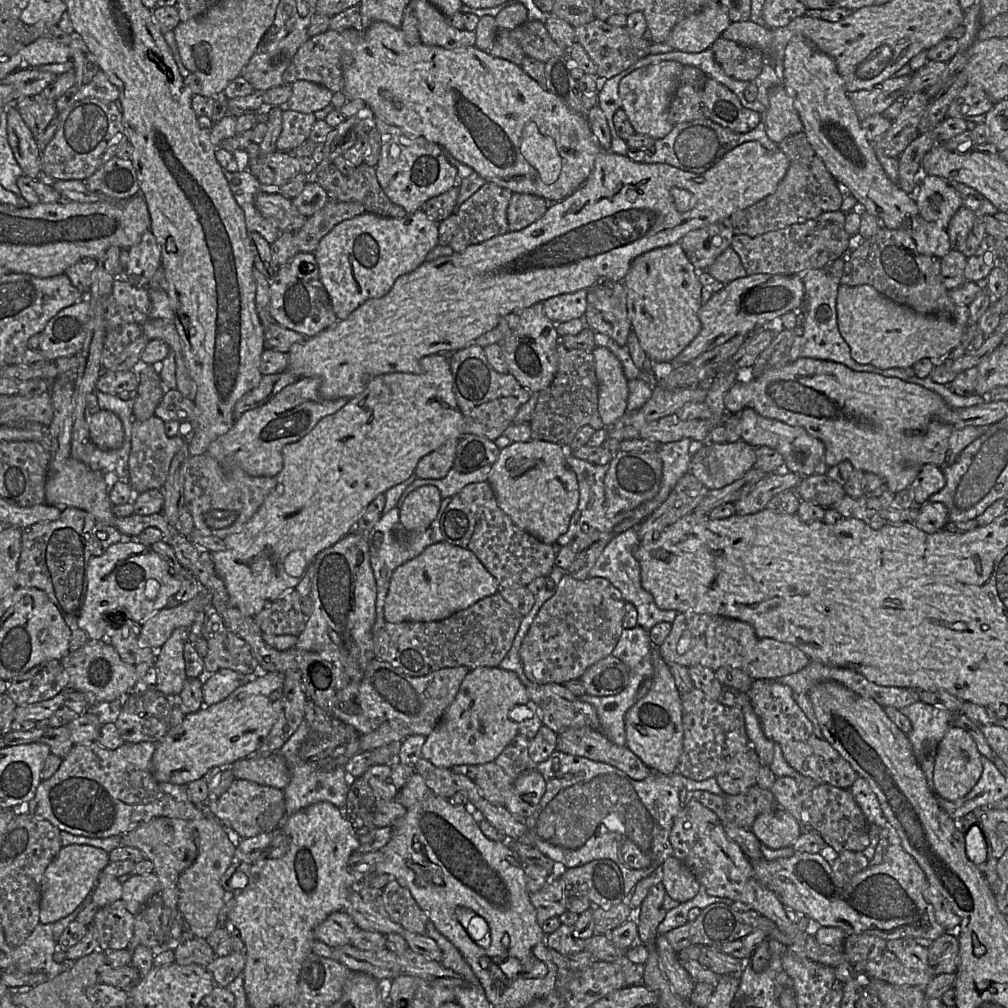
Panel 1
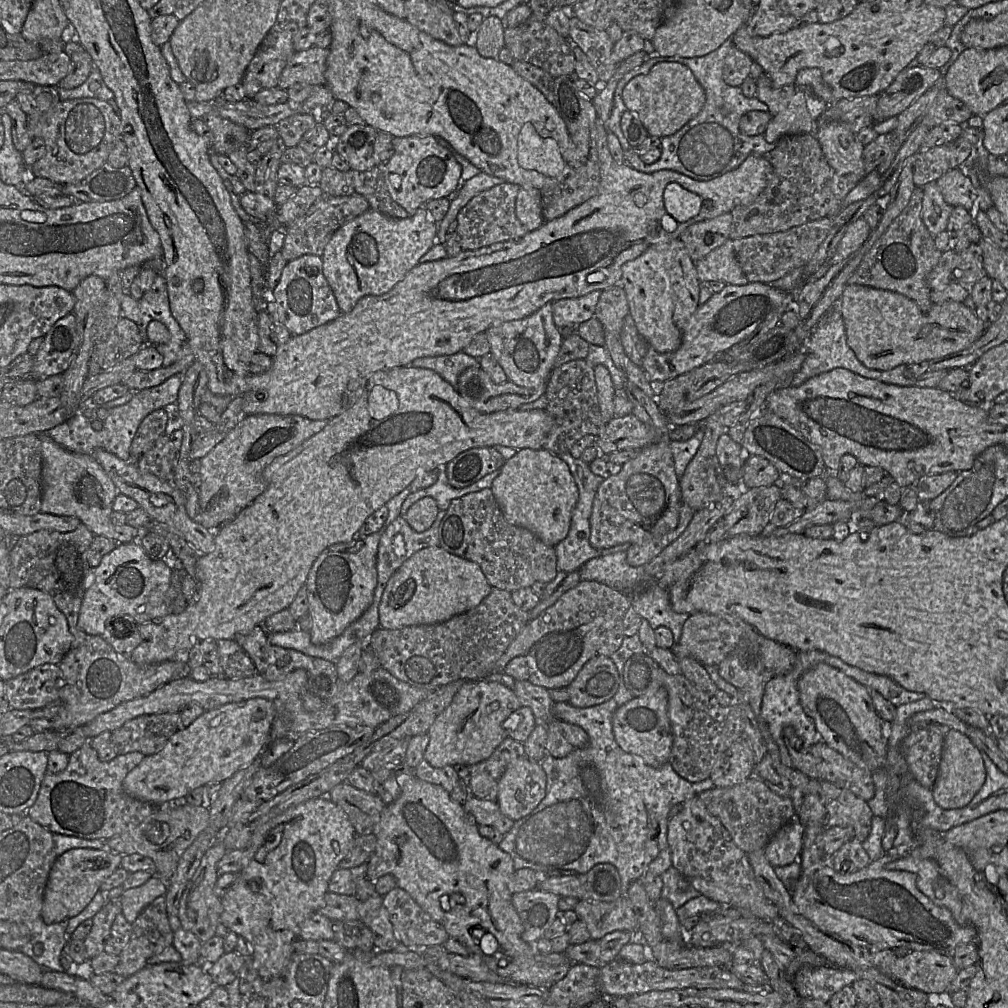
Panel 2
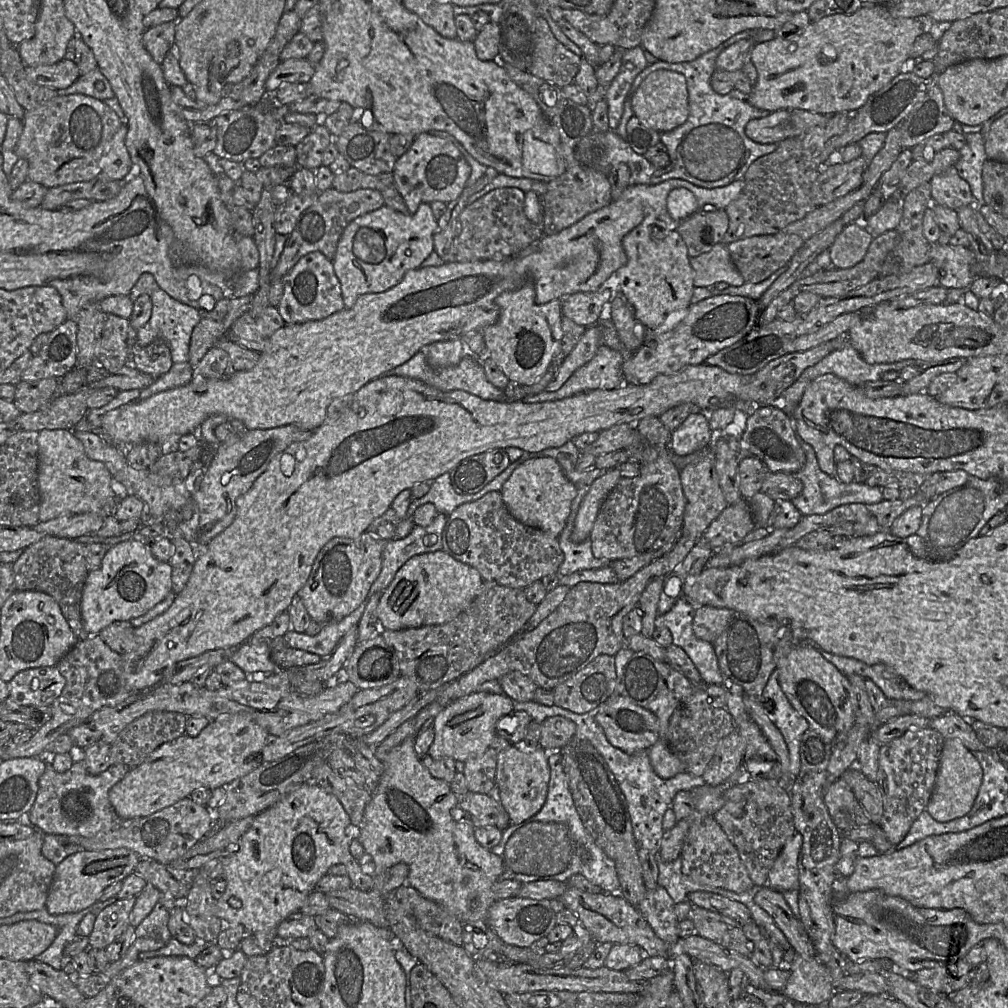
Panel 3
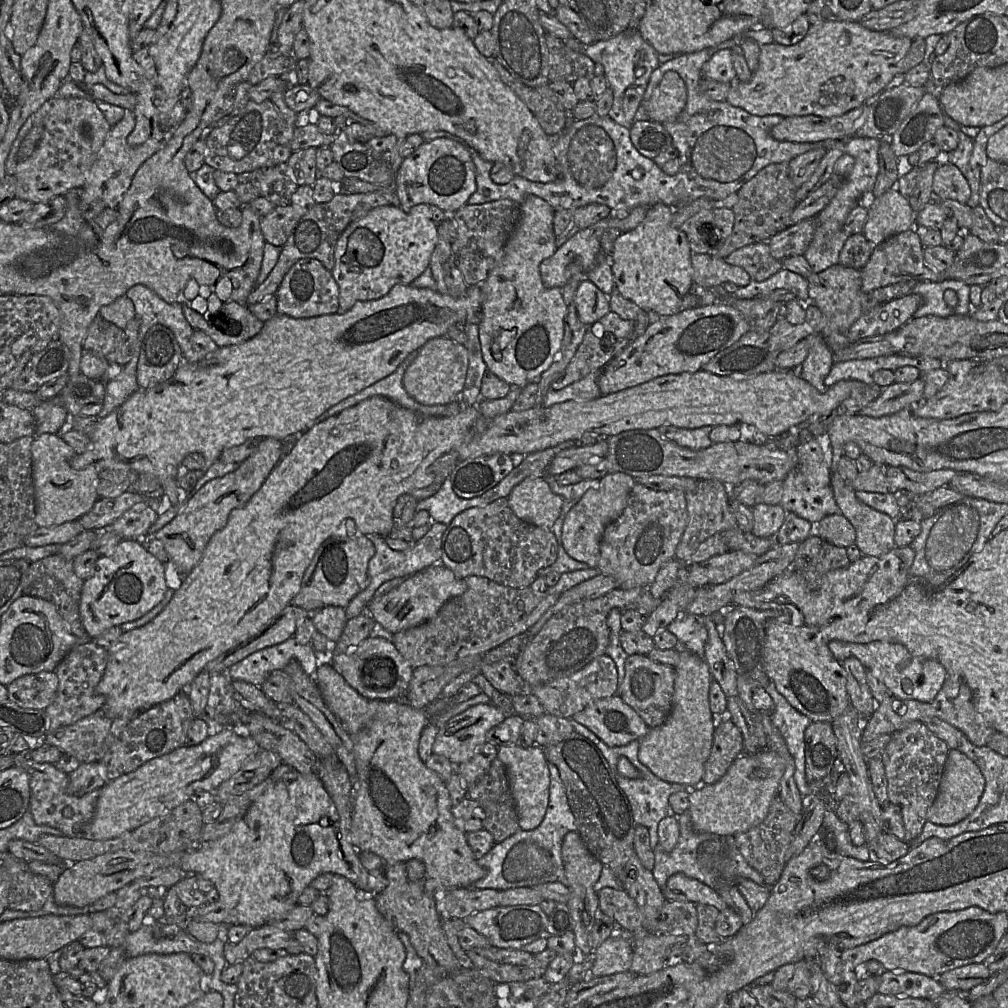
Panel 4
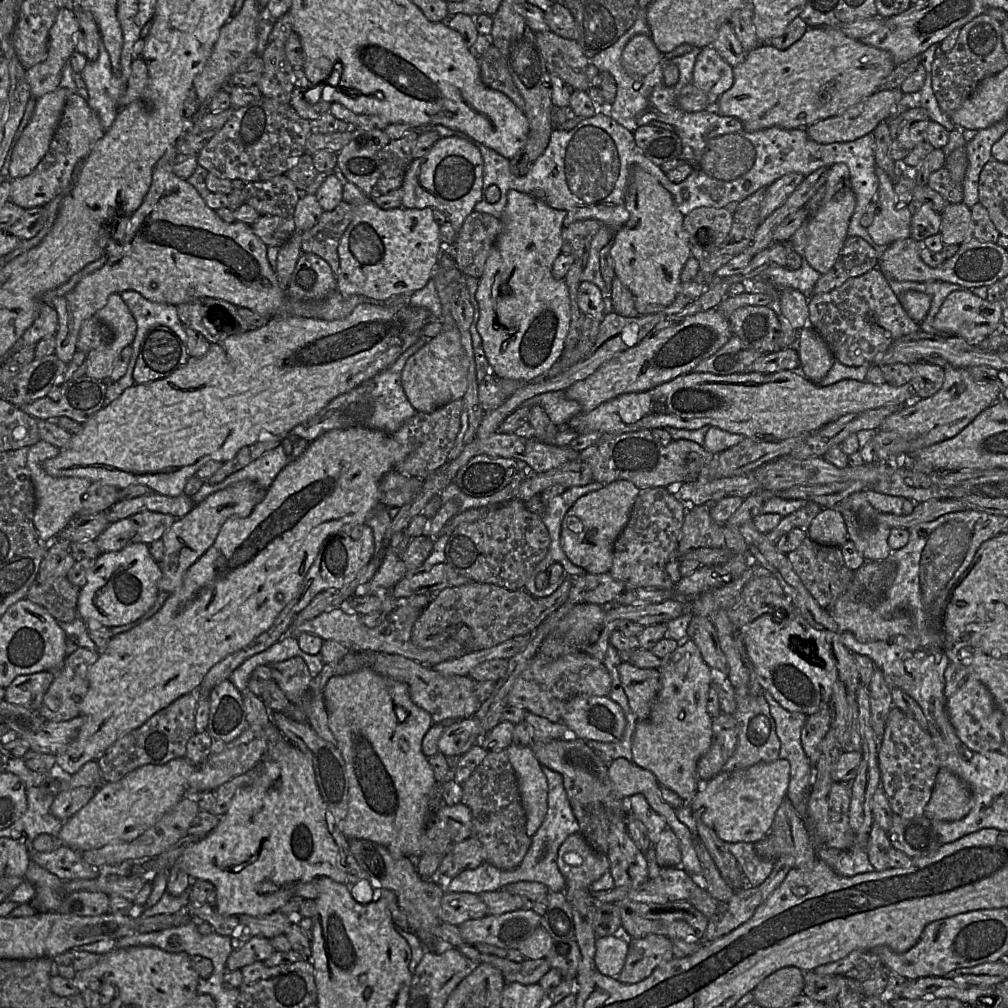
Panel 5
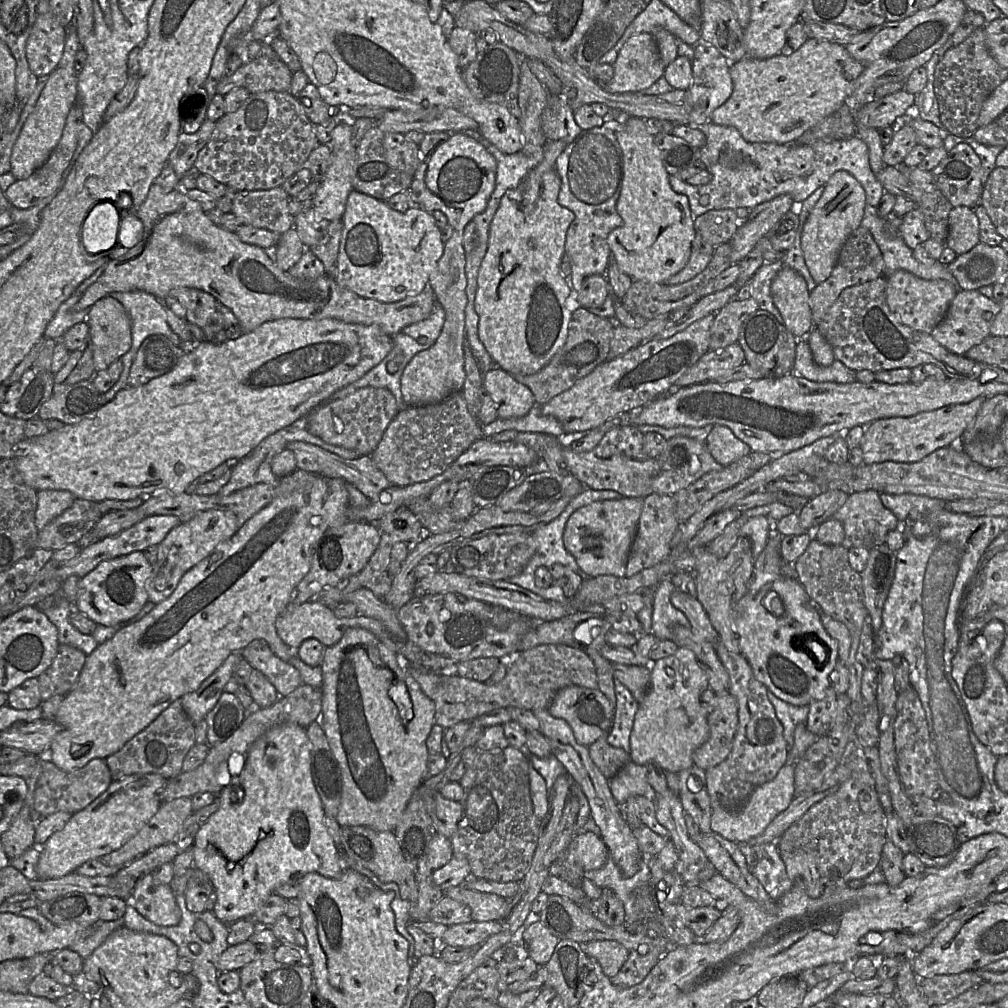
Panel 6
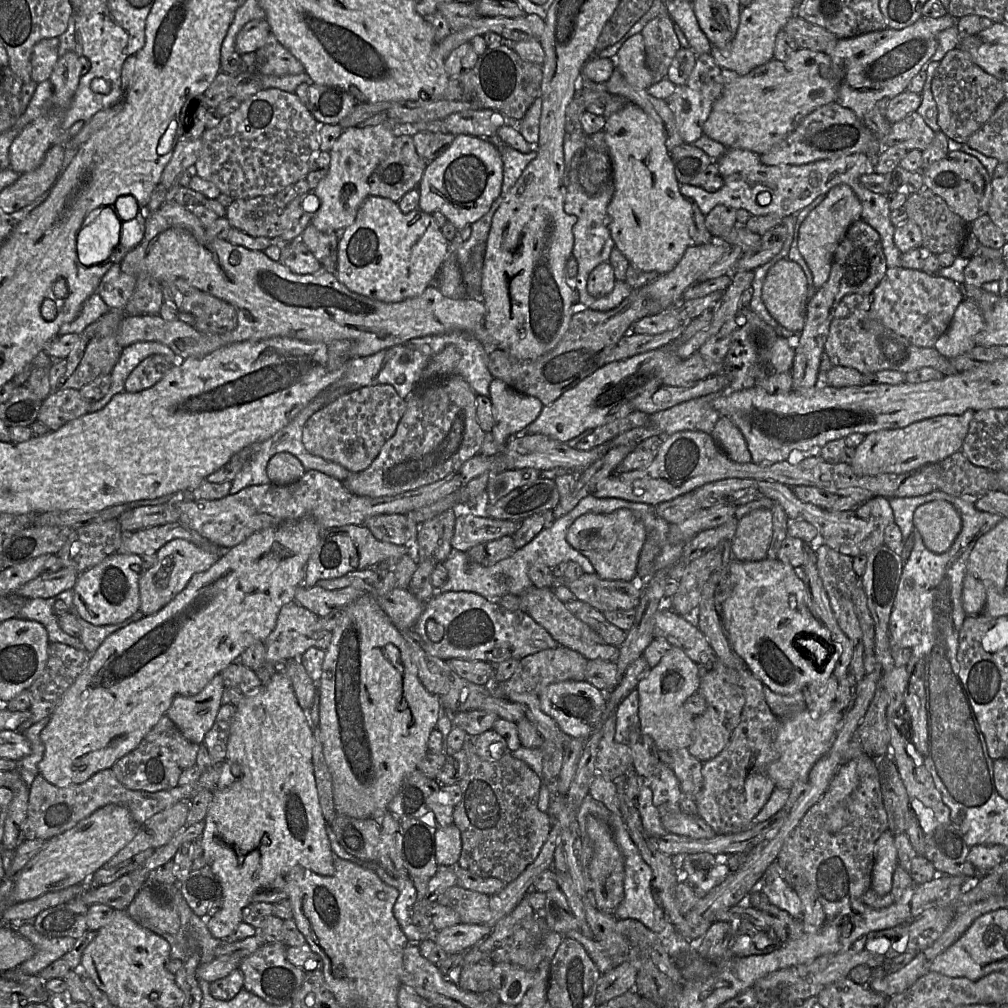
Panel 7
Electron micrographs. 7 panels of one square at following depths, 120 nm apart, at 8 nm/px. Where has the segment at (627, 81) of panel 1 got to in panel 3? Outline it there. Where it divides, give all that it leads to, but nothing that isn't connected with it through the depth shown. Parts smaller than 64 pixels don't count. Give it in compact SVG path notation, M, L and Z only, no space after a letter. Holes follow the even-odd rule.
M659 69L649 74L631 95L633 114L646 127L665 133L683 125L689 116L688 89L683 74Z

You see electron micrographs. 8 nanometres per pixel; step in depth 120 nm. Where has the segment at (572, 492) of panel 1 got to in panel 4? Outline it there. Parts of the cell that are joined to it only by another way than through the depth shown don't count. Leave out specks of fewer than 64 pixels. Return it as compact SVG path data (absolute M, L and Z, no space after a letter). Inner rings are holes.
M535 476L516 485L507 500L517 518L542 529L551 529L563 505L563 499L552 492L545 477Z

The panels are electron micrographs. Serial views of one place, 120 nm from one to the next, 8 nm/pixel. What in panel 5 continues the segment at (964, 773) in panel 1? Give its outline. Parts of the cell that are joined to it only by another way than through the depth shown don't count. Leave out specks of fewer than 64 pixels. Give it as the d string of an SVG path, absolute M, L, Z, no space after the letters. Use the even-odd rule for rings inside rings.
M940 768L924 816L952 822L964 818L973 807L970 789L951 771Z

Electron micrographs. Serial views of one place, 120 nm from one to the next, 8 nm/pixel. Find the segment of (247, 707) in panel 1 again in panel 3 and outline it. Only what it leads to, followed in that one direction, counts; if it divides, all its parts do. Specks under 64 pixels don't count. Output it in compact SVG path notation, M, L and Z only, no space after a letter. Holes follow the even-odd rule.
M222 715L210 721L198 736L184 734L155 749L110 789L109 801L120 818L133 820L188 798L195 789L221 788L263 762L260 758L268 738L268 733L249 715Z

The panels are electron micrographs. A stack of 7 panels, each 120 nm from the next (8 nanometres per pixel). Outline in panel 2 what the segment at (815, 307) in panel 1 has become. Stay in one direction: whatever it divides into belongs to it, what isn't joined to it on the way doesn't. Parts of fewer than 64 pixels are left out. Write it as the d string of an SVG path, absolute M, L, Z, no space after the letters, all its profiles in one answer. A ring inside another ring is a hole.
M841 299L837 300L819 319L804 341L802 350L805 352L806 358L800 370L793 375L791 386L794 387L803 384L814 376L831 371L835 368L845 368L865 378L875 379L886 384L898 386L913 385L914 378L909 379L904 376L905 370L909 369L911 365L901 364L891 370L879 371L865 367L857 359L855 353L847 344L846 331L841 313Z

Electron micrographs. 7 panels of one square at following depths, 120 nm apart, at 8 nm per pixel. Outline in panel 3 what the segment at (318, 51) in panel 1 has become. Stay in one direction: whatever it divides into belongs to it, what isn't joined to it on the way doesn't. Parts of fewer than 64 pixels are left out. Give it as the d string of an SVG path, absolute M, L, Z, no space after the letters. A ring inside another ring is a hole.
M306 58L280 61L265 82L265 91L272 92L285 84L307 83L315 72Z

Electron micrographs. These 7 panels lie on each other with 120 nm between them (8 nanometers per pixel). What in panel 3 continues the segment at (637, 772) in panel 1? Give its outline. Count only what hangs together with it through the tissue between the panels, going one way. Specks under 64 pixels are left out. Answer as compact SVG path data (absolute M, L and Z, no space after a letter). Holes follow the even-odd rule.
M561 716L545 719L541 723L540 747L547 753L559 751L576 733L576 724Z

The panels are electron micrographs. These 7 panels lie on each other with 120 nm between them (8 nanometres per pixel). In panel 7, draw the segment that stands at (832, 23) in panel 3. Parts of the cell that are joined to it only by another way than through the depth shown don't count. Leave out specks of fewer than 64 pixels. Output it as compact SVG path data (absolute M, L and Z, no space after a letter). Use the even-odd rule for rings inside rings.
M799 48L787 60L775 58L756 67L746 75L739 75L729 69L722 69L724 86L721 95L714 102L711 113L703 125L703 134L719 142L727 149L744 149L758 155L767 153L792 133L799 123L815 109L838 98L838 82L833 71L830 56L826 52Z

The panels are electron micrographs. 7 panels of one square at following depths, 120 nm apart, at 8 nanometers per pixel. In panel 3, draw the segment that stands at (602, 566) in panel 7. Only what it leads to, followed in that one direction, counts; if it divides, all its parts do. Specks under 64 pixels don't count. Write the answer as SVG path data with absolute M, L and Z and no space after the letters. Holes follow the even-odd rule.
M614 468L604 471L602 476L594 480L578 509L570 536L573 543L581 543L590 537L601 505L621 477L618 468Z

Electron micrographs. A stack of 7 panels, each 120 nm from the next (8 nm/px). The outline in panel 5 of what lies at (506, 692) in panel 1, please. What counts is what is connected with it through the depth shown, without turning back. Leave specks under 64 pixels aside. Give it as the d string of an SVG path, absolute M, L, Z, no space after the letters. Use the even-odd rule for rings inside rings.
M476 717L462 719L445 728L438 742L439 753L458 759L482 739L482 727Z

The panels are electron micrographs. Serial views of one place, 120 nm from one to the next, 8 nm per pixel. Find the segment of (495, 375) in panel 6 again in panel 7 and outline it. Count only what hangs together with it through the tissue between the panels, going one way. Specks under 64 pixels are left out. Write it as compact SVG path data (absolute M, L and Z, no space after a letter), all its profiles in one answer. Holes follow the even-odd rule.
M497 378L491 381L489 392L494 410L491 432L498 446L504 448L514 434L537 419L544 406L538 399L517 392Z

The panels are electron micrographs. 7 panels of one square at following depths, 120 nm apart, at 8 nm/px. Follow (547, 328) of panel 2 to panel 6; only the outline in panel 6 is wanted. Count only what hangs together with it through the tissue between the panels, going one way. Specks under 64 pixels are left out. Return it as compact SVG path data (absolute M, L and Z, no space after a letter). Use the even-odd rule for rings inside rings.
M562 140L547 141L543 147L542 161L529 171L516 188L508 189L505 192L490 223L488 247L478 272L478 284L475 297L475 309L479 316L478 336L493 359L494 365L500 367L511 375L531 375L541 370L564 345L568 335L568 326L572 312L567 307L567 298L571 294L571 288L567 278L563 277L560 272L560 264L565 254L566 233L569 225L574 220L575 215L569 209L562 207L557 201L561 180L555 169L556 160L564 150L565 146L566 143Z

